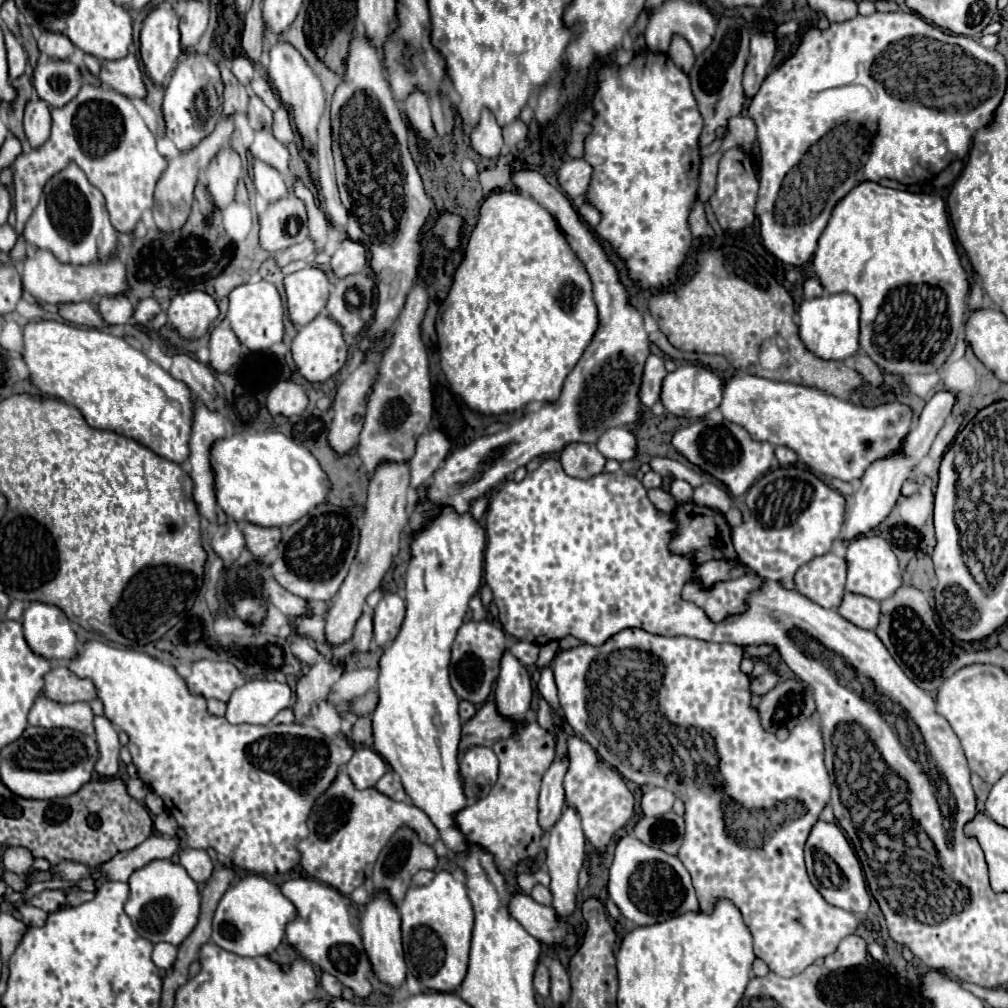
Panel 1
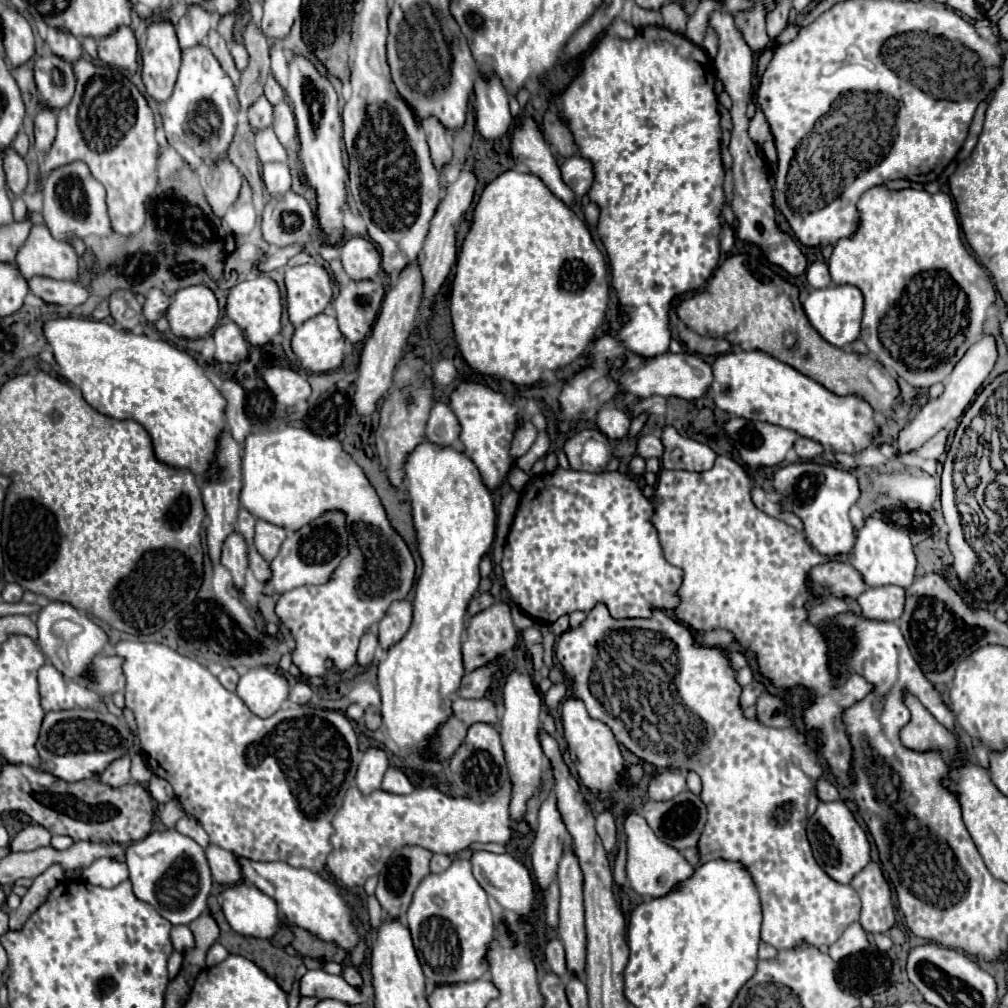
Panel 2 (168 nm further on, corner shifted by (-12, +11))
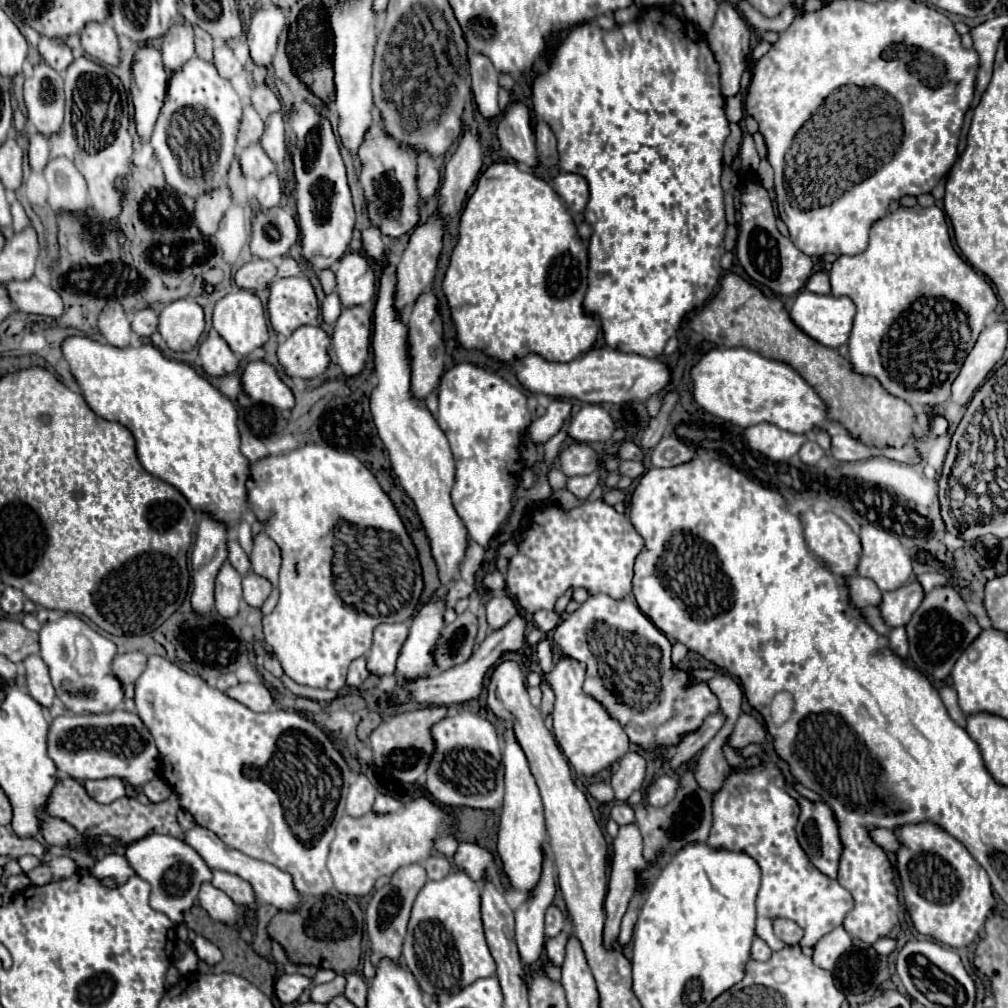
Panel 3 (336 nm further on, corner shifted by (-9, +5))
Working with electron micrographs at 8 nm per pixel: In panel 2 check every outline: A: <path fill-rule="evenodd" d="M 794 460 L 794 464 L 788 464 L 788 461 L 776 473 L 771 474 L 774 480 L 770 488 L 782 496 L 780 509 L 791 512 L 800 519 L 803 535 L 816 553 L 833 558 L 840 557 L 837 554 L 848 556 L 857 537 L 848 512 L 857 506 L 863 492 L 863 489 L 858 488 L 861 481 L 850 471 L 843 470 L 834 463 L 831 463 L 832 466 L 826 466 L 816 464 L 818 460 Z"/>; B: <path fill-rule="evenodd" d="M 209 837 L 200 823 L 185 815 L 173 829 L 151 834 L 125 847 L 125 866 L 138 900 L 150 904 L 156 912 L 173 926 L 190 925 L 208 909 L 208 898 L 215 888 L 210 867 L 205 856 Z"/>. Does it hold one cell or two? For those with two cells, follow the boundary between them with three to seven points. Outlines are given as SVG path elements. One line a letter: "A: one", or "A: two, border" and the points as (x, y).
A: one
B: two, border (172, 829), (191, 837), (201, 847), (205, 848)

